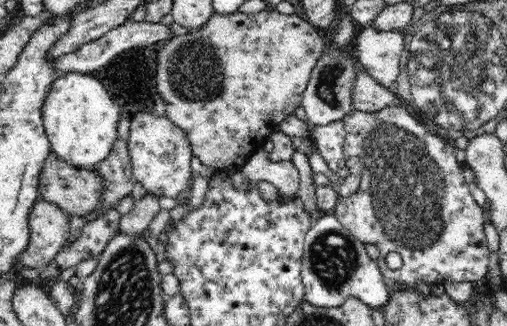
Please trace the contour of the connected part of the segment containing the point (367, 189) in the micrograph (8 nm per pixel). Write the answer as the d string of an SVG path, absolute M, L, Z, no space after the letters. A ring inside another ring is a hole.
M398 103L396 106L391 105L382 108L376 112L362 112L360 110L352 110L344 118L344 130L346 131L345 143L343 148L343 158L358 158L359 162L350 168L350 174L360 178L360 184L356 192L348 197L340 197L338 204L333 208L332 214L336 215L336 218L347 228L352 235L356 236L361 243L375 244L379 248L378 266L380 271L385 276L386 280L390 280L398 284L399 286L410 286L416 288L418 284L426 282L426 284L433 285L434 283L445 284L446 282L476 282L482 277L486 276L489 271L489 257L490 250L486 242L486 235L484 235L484 210L474 200L469 184L464 179L464 166L458 163L456 157L455 145L452 141L445 138L440 138L436 134L431 134L426 130L427 126L424 126L423 121L418 121L412 116L410 109L406 108L406 105ZM390 252L398 252L402 257L402 267L397 270L391 270L386 265L386 255Z

